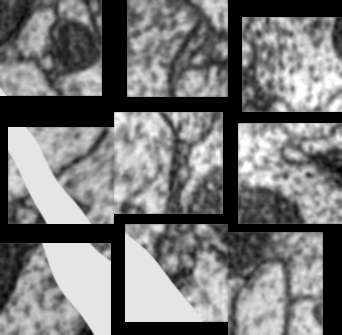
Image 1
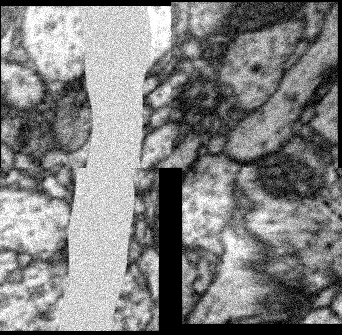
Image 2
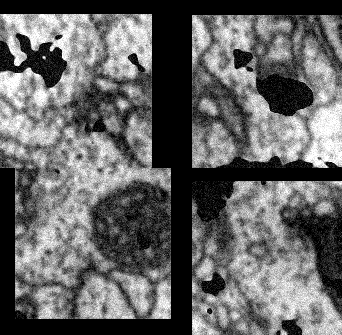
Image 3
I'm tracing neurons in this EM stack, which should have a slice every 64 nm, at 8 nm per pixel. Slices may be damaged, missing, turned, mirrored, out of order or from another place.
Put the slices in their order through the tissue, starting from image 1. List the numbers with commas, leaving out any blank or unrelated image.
1, 3, 2

